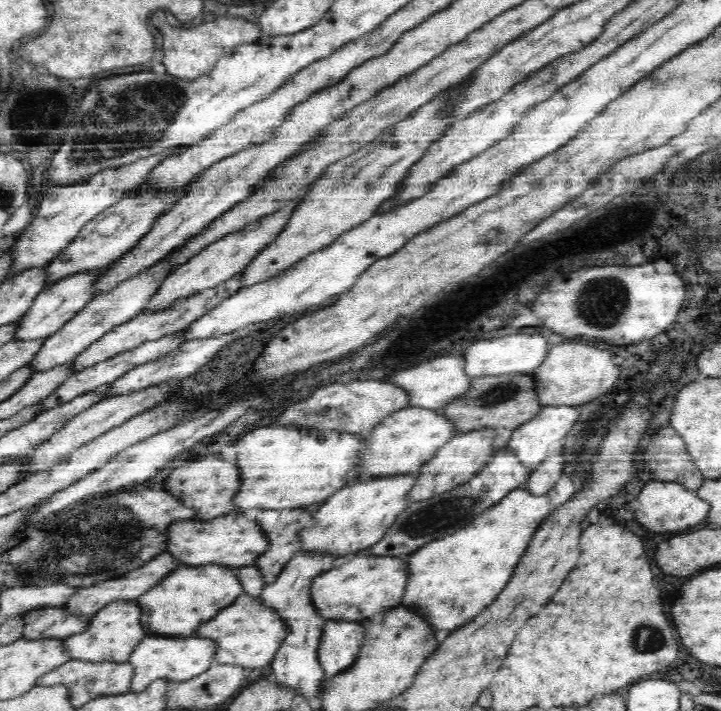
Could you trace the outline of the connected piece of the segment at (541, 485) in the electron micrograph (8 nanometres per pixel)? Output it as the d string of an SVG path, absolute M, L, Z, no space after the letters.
M560 446L544 462L541 462L535 469L531 470L529 480L523 488L536 496L546 494L560 480L563 462L563 450Z

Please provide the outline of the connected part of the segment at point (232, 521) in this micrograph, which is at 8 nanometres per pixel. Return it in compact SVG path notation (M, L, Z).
M232 512L201 521L198 518L177 520L169 524L165 532L166 551L181 566L202 567L206 564L236 568L252 566L267 551L267 539L259 524L242 513Z

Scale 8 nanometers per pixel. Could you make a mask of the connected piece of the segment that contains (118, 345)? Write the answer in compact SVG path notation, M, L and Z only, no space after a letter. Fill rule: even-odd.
M242 272L236 273L228 280L219 282L213 287L202 289L200 292L187 297L182 297L182 300L174 301L174 304L158 309L157 312L143 311L132 320L126 321L124 324L119 324L116 328L102 336L100 340L96 340L88 348L85 348L84 352L81 352L72 361L74 363L72 373L80 372L86 367L111 359L113 356L125 350L135 349L143 342L158 340L161 336L171 335L172 333L186 329L189 324L192 324L198 318L204 316L204 314L210 312L213 308L216 308L218 304L222 304L226 298L230 298L232 294L236 294L240 290L240 286L242 286Z

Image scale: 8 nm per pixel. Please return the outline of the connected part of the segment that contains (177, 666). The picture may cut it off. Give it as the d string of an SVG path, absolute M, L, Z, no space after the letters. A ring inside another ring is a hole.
M146 634L130 653L127 663L133 667L129 690L142 692L153 680L168 681L190 680L198 673L204 672L214 664L213 656L217 645L211 639L197 637L172 637L165 635Z

